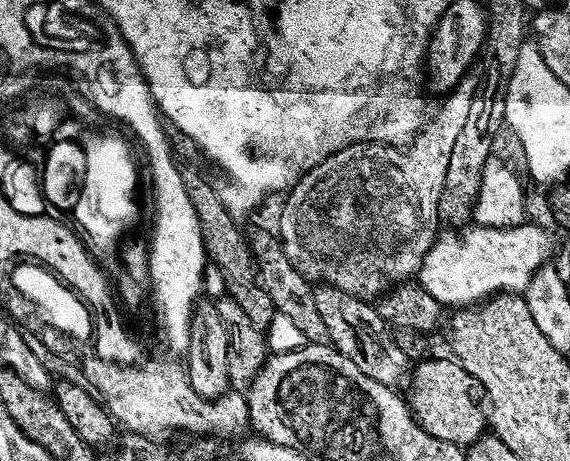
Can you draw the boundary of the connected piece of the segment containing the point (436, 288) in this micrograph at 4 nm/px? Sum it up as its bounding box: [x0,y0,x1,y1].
[415,221,549,309]

